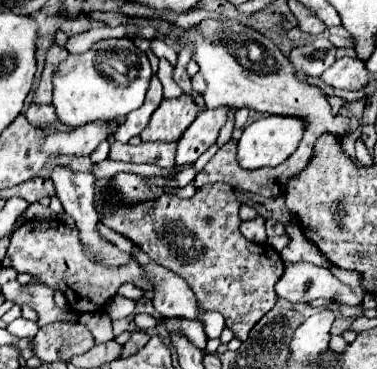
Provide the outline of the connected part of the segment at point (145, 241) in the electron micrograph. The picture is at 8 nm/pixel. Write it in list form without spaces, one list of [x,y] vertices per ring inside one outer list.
[[[216,182],[210,186],[202,186],[194,198],[182,200],[172,194],[162,194],[156,202],[144,202],[138,206],[114,206],[112,212],[108,212],[102,222],[132,240],[142,252],[148,254],[148,258],[174,274],[182,276],[188,286],[194,290],[196,298],[200,300],[202,308],[212,308],[222,312],[226,318],[226,326],[234,332],[236,338],[246,340],[252,326],[276,304],[276,292],[274,286],[280,280],[284,272],[284,262],[280,260],[280,254],[272,246],[254,244],[246,240],[240,234],[240,216],[238,216],[240,200],[236,198],[236,192],[232,186],[224,182]]]

